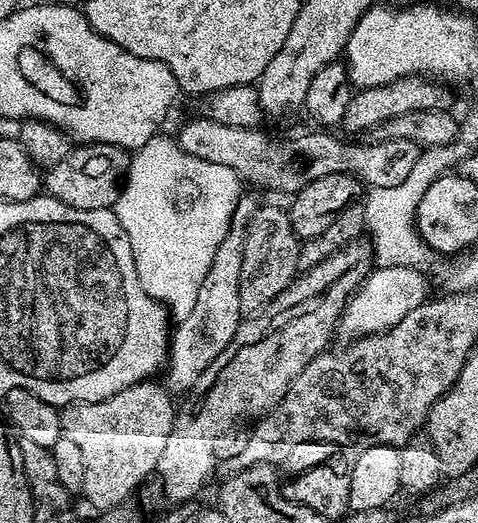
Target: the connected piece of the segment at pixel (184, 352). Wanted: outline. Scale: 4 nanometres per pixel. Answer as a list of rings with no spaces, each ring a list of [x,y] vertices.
[[[244,193],[233,214],[229,232],[225,234],[221,248],[217,248],[217,256],[213,258],[205,280],[201,280],[201,292],[197,292],[193,312],[189,312],[189,316],[185,316],[170,335],[165,386],[172,395],[183,396],[194,390],[200,376],[215,363],[221,352],[225,352],[245,317],[241,308],[241,260],[245,257],[245,236],[256,209],[254,196]]]

